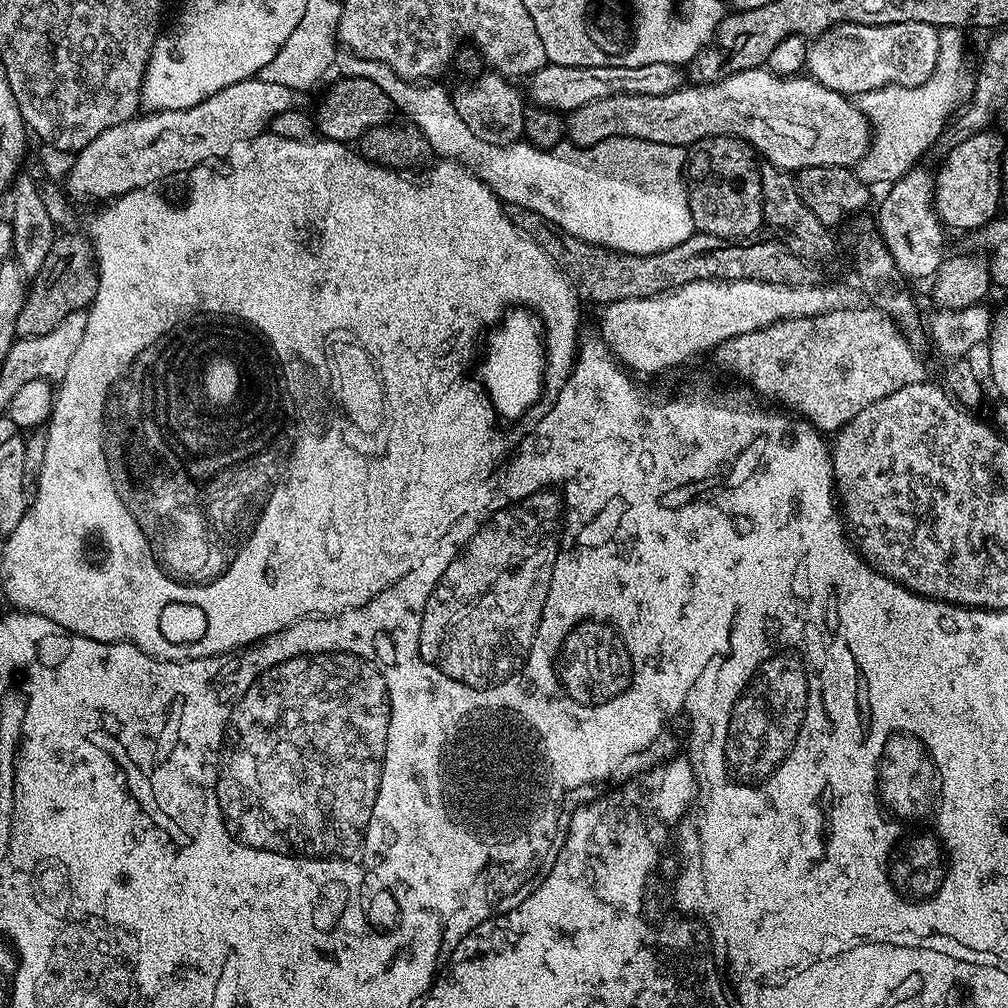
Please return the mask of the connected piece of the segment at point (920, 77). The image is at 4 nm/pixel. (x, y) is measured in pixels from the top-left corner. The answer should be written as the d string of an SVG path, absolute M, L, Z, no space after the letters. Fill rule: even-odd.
M840 24L828 32L815 37L808 46L806 72L811 79L835 92L843 92L849 98L888 84L904 87L918 86L931 78L938 62L940 32L931 24Z

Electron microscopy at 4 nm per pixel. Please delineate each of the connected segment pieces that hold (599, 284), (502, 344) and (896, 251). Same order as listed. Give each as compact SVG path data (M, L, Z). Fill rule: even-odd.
M511 205L507 209L508 217L524 232L556 265L565 278L575 288L581 301L593 300L599 306L622 302L626 298L650 298L672 293L676 288L690 282L703 280L753 280L770 282L800 288L804 284L821 283L822 276L815 263L794 254L783 242L775 238L760 240L751 236L742 236L735 240L711 236L705 232L696 232L686 242L670 246L670 250L655 252L649 256L615 252L613 248L603 248L600 244L591 244L579 240L576 236L564 232L556 224L551 224L542 214L529 208Z
M513 306L500 317L487 333L479 361L478 379L490 398L492 408L501 421L524 416L541 399L546 367L546 336L544 321L530 308Z
M922 166L909 169L904 176L887 185L888 193L876 212L875 227L884 239L886 250L890 258L898 266L901 277L909 276L912 280L924 280L936 275L936 271L942 266L946 259L944 252L945 225L940 223L936 214L934 193L936 182L933 173L927 172Z

